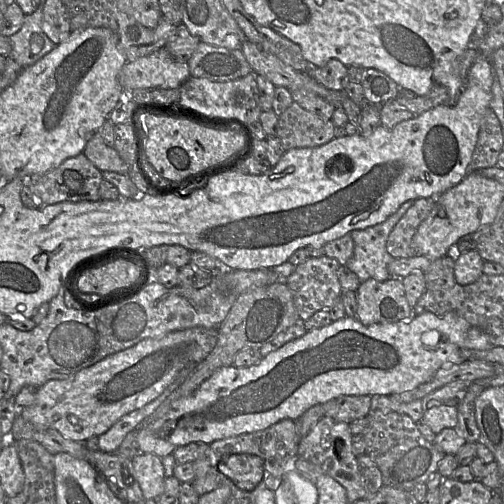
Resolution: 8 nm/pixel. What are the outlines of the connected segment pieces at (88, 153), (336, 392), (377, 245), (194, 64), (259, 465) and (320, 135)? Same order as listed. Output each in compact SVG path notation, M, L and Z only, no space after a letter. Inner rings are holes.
M97 132L89 138L83 153L100 171L129 175L130 166L113 147L105 143Z
M425 312L420 315L414 315L406 320L391 324L372 324L364 325L357 318L345 317L341 320L332 322L330 325L323 328L308 331L304 336L296 340L286 343L280 349L268 354L263 357L261 361L250 367L236 367L234 365L225 366L214 372L211 377L205 380L199 388L191 395L182 397L178 400L171 402L171 406L168 411L157 421L151 423L143 423L137 428L137 442L139 450L141 453L150 453L157 455L162 458L167 455L172 455L174 451L186 444L195 443L206 443L211 444L214 441L222 440L225 438L230 438L238 436L241 434L253 433L256 431L261 431L267 429L268 427L274 425L275 423L284 420L291 419L293 421L298 420L308 409L317 404L324 404L329 400L336 400L340 396L388 396L388 395L398 395L403 392L413 390L430 381L436 372L442 368L445 364L460 364L466 361L466 352L473 350L486 350L491 348L493 343L490 337L477 327L472 327L466 319L459 316L456 313L446 313L444 315L438 315L431 312ZM429 330L437 330L442 334L441 342L436 346L426 346L422 342L422 334Z
M414 200L404 202L383 223L350 233L354 242L354 253L346 266L358 276L361 282L369 279L379 282L391 279L388 265L394 258L387 252L386 242L395 225L413 202Z
M200 41L188 61L190 76L212 81L231 81L253 72L240 49L214 46Z
M253 454L227 455L219 461L217 469L245 491L254 490L266 477L263 459Z
M293 101L279 115L276 135L285 151L316 148L335 139L335 125L332 120L322 119Z

